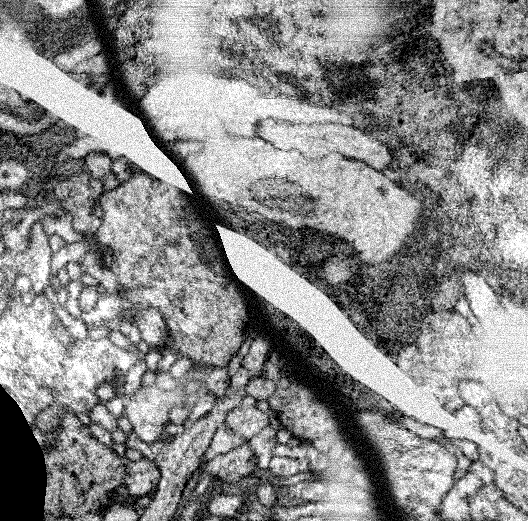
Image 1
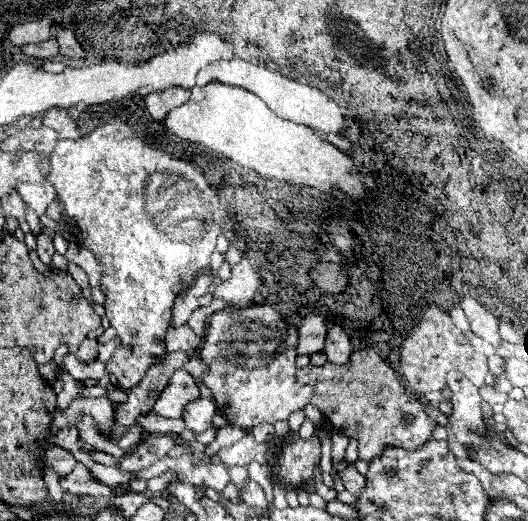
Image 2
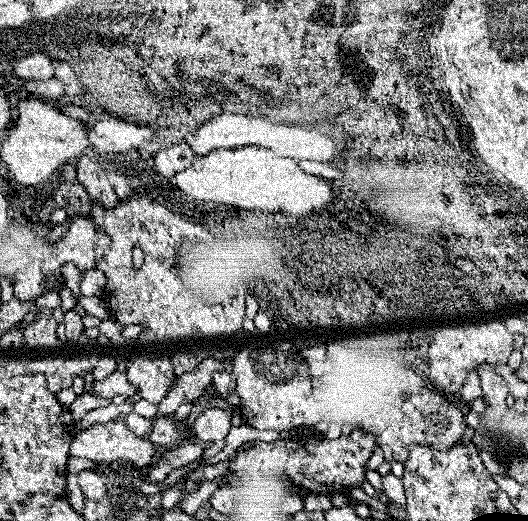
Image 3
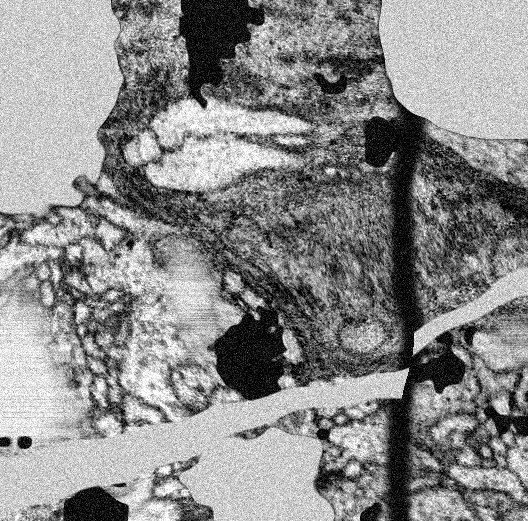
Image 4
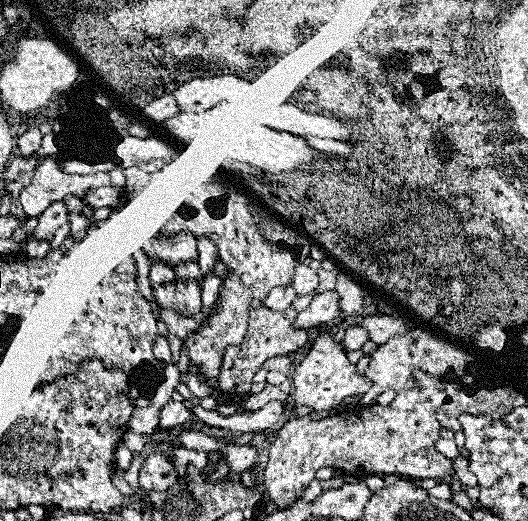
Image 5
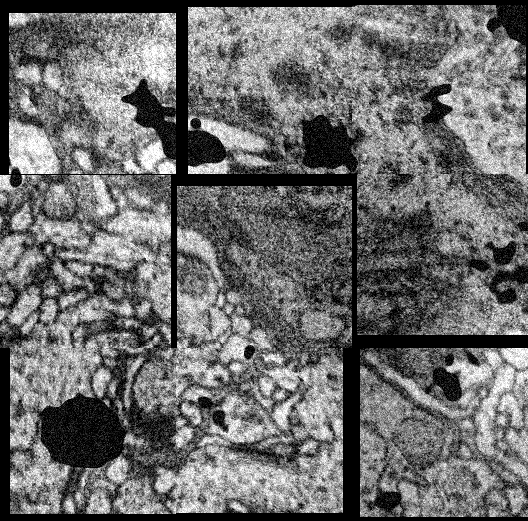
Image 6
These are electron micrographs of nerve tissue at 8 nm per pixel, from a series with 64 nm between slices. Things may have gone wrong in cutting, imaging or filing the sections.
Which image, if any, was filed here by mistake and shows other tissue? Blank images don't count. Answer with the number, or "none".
none

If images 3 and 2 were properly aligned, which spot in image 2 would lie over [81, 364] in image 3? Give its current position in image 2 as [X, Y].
[64, 340]

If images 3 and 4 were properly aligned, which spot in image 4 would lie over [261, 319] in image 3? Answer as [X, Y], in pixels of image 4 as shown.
[251, 300]

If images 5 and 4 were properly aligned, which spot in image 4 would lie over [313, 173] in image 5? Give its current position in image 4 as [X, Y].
[229, 175]

